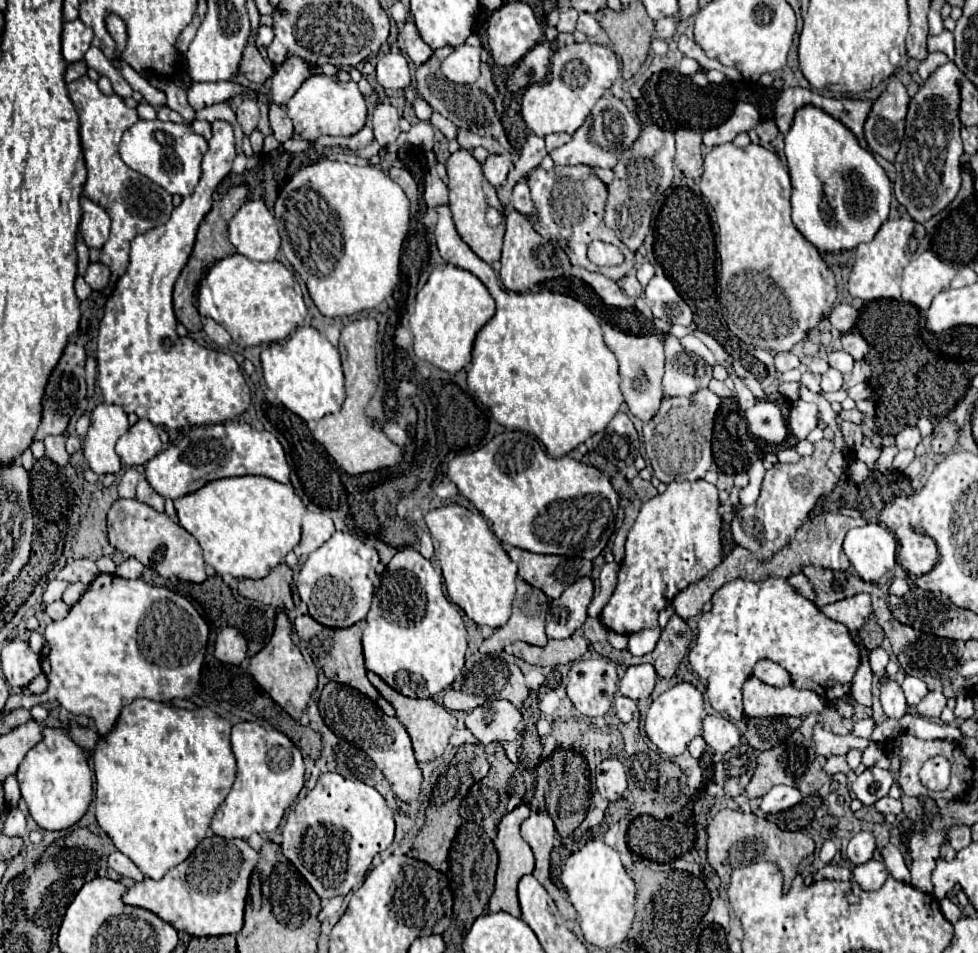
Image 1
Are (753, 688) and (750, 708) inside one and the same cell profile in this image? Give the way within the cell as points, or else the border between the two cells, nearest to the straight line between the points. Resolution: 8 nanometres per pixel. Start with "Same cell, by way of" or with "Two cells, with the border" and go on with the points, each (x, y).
Same cell, by way of (753, 697)

